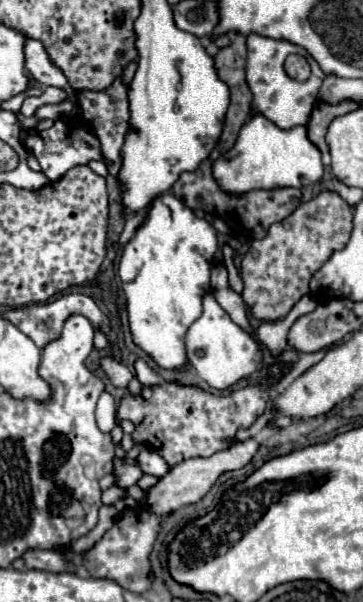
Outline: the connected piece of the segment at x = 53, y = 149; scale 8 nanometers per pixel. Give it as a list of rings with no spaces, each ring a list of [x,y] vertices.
[[[57,119],[57,121],[53,123],[53,127],[45,129],[43,133],[39,133],[39,131],[35,131],[35,129],[33,129],[33,131],[25,131],[25,133],[21,133],[21,143],[23,143],[23,147],[25,147],[29,153],[35,155],[35,159],[37,159],[39,165],[41,165],[41,171],[47,175],[49,181],[61,179],[71,167],[89,163],[91,159],[95,159],[95,161],[105,161],[105,157],[103,157],[103,153],[101,153],[101,147],[99,147],[97,135],[91,133],[91,129],[89,129],[85,123],[77,121],[77,119],[75,119],[75,125],[73,125],[73,121],[69,121],[69,119]]]

